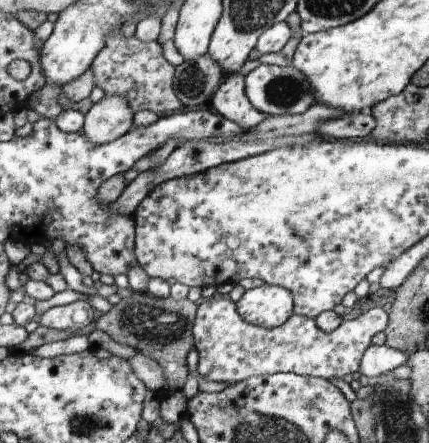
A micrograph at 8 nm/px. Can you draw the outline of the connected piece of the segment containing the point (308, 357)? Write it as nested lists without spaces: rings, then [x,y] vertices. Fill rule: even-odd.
[[[227,296],[200,300],[197,320],[193,324],[195,346],[199,350],[197,372],[207,381],[239,383],[263,374],[296,373],[305,377],[323,379],[344,378],[346,374],[359,371],[364,352],[370,348],[372,338],[378,332],[385,332],[390,322],[390,315],[381,306],[374,307],[355,319],[344,321],[334,332],[324,332],[315,319],[292,315],[282,326],[268,329],[247,323],[237,310],[235,302]]]

